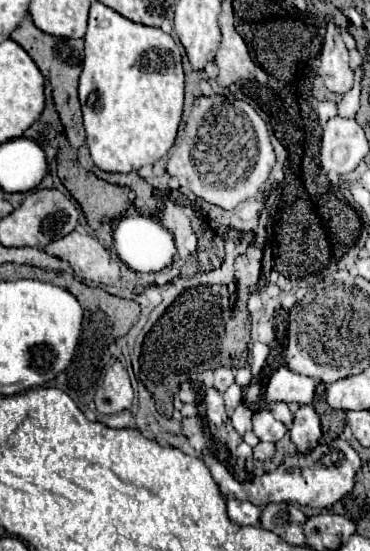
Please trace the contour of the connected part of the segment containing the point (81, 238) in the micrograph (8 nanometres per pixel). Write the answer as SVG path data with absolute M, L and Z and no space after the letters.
M71 232L51 242L45 250L47 254L69 262L75 276L81 280L99 286L113 286L119 280L117 262L107 254L99 240L87 232Z

